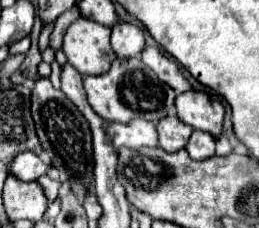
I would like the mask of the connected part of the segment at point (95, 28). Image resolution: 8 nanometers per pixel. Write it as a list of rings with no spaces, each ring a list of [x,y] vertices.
[[[78,18],[64,36],[64,54],[80,74],[104,74],[112,58],[110,28],[88,18]]]

